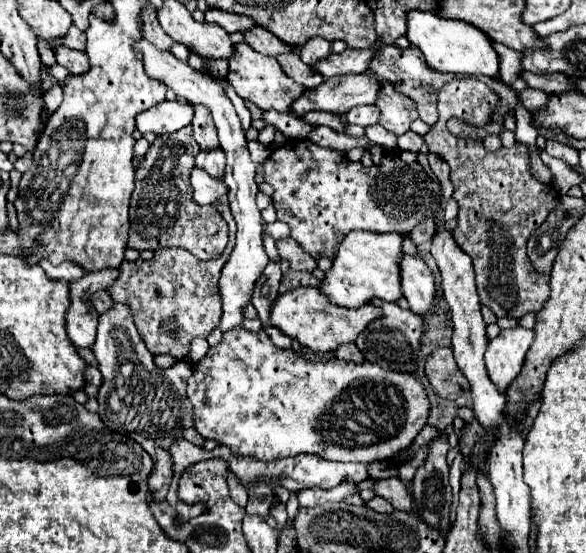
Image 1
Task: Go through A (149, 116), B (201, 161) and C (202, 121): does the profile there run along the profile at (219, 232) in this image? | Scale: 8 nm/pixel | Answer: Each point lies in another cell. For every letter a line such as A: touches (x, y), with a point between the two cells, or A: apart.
A: touches (175, 132)
B: touches (195, 156)
C: touches (194, 137)

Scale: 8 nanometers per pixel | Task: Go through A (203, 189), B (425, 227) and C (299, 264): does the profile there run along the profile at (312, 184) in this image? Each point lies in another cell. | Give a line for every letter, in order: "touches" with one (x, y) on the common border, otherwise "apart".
A: apart
B: touches (420, 221)
C: touches (302, 247)

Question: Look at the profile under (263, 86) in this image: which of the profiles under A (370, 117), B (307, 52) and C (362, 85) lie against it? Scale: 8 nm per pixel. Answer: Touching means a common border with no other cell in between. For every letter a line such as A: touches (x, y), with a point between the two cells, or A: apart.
A: apart
B: apart
C: touches (295, 100)

